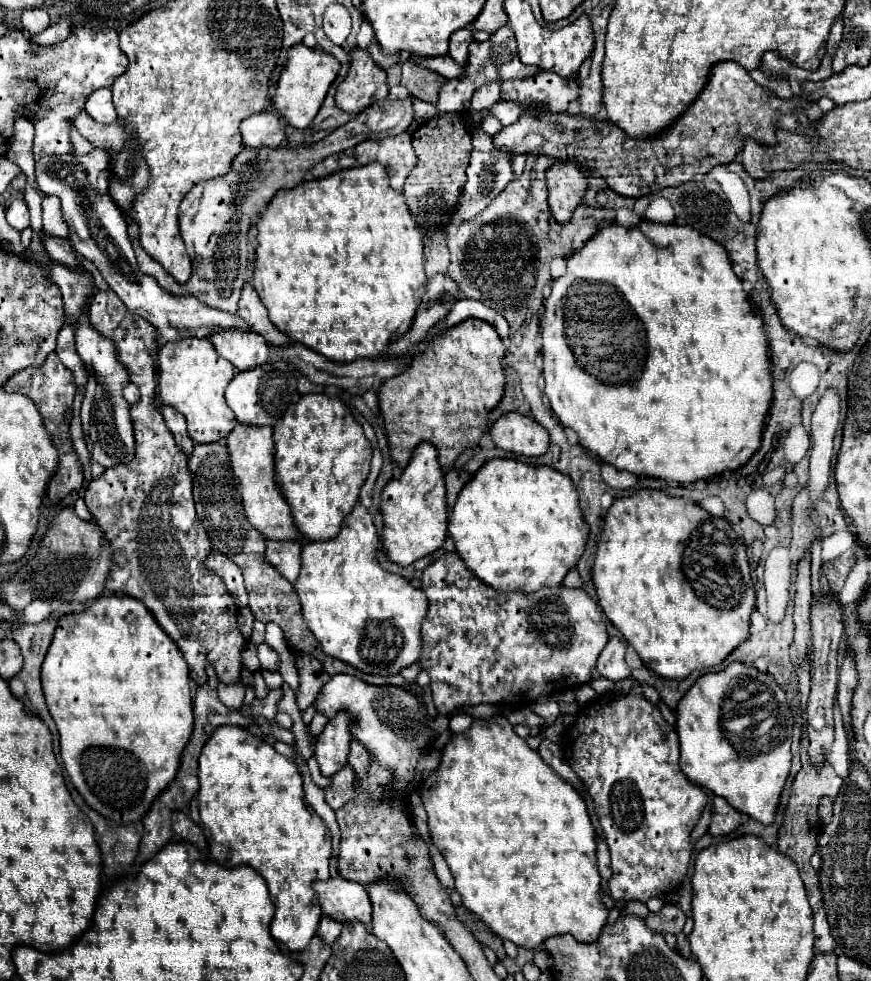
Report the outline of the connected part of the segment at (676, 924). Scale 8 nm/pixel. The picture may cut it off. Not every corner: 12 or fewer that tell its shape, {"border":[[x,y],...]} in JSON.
{"border":[[667,903],[645,921],[661,935],[683,931],[687,917]]}

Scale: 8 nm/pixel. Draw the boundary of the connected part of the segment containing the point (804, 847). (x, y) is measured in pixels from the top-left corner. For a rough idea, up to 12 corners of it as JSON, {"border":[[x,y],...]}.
{"border":[[801,741],[777,847],[795,861],[815,917],[815,953],[831,953],[815,853],[819,799],[835,799],[843,781],[831,765],[813,765]]}

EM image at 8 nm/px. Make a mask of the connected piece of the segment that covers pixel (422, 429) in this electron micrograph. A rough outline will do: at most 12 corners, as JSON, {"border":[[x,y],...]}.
{"border":[[467,319],[379,389],[393,461],[451,467],[505,391],[507,349]]}

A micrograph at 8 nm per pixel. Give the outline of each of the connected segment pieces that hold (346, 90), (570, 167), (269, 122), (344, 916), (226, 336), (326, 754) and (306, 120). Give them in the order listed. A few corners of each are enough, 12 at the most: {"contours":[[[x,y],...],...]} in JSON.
{"contours":[[[355,49],[335,105],[357,115],[389,93],[387,73]],[[577,163],[547,171],[549,207],[569,223],[583,203],[587,175]],[[271,111],[241,123],[247,147],[277,149],[287,141]],[[343,877],[315,881],[325,915],[371,931],[363,885]],[[223,331],[209,337],[235,371],[269,361],[259,333]],[[341,711],[317,737],[321,775],[347,765],[349,717]],[[303,43],[289,49],[275,113],[305,129],[341,63]]]}

